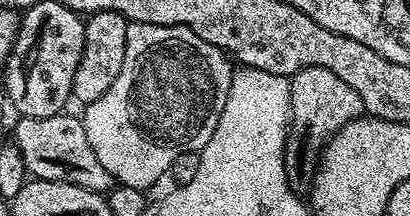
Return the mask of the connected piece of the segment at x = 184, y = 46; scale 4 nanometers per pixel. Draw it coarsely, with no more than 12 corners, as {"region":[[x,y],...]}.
{"region":[[130,22],[81,113],[101,167],[150,190],[209,143],[228,54]]}

